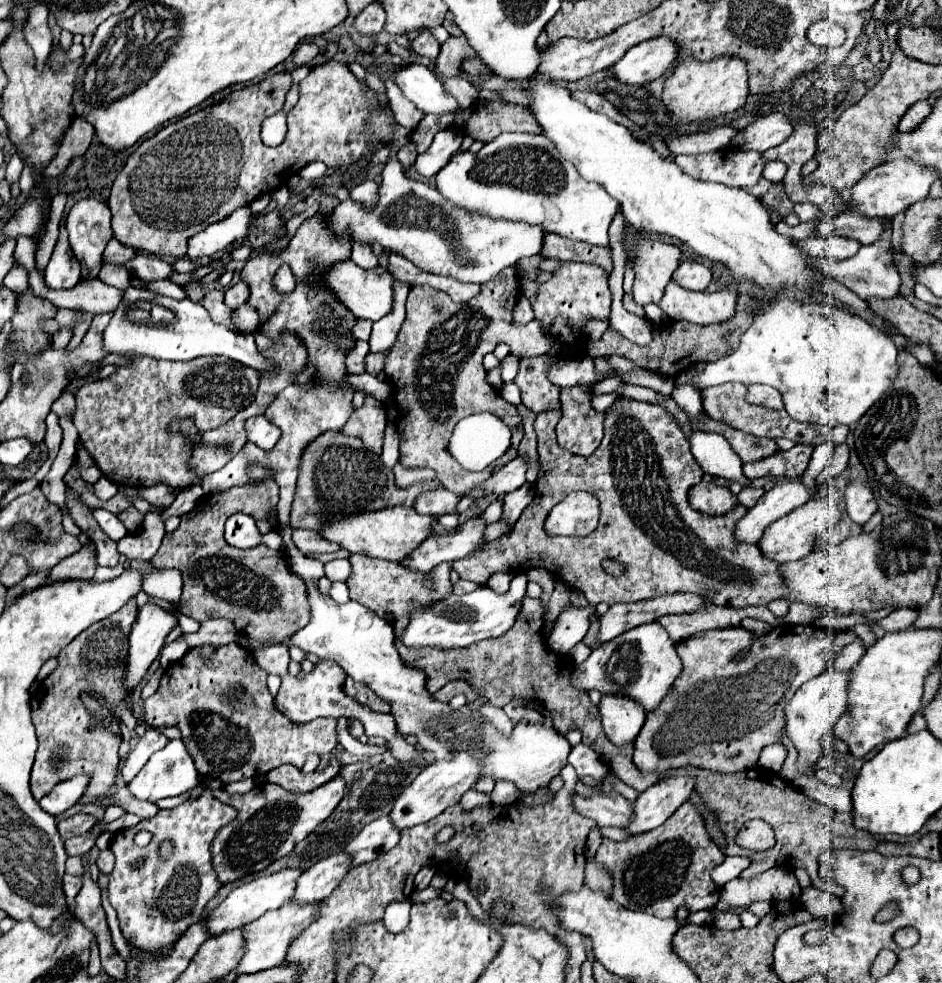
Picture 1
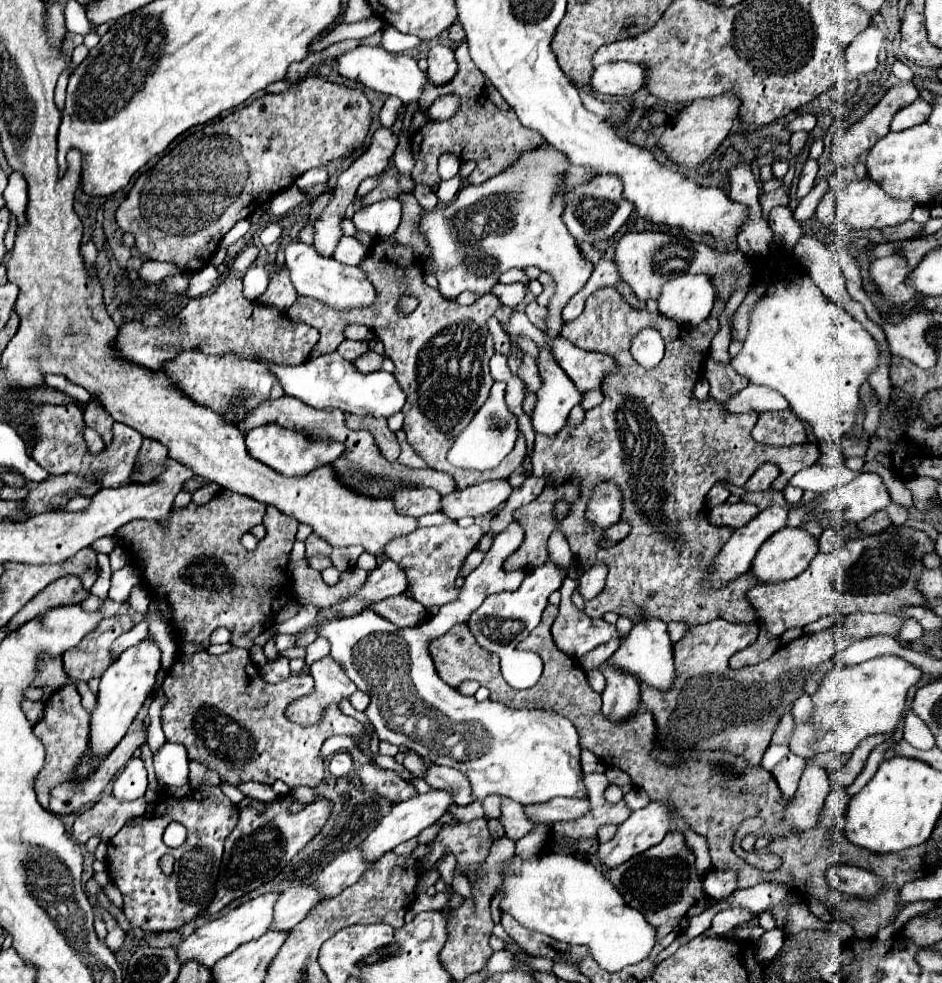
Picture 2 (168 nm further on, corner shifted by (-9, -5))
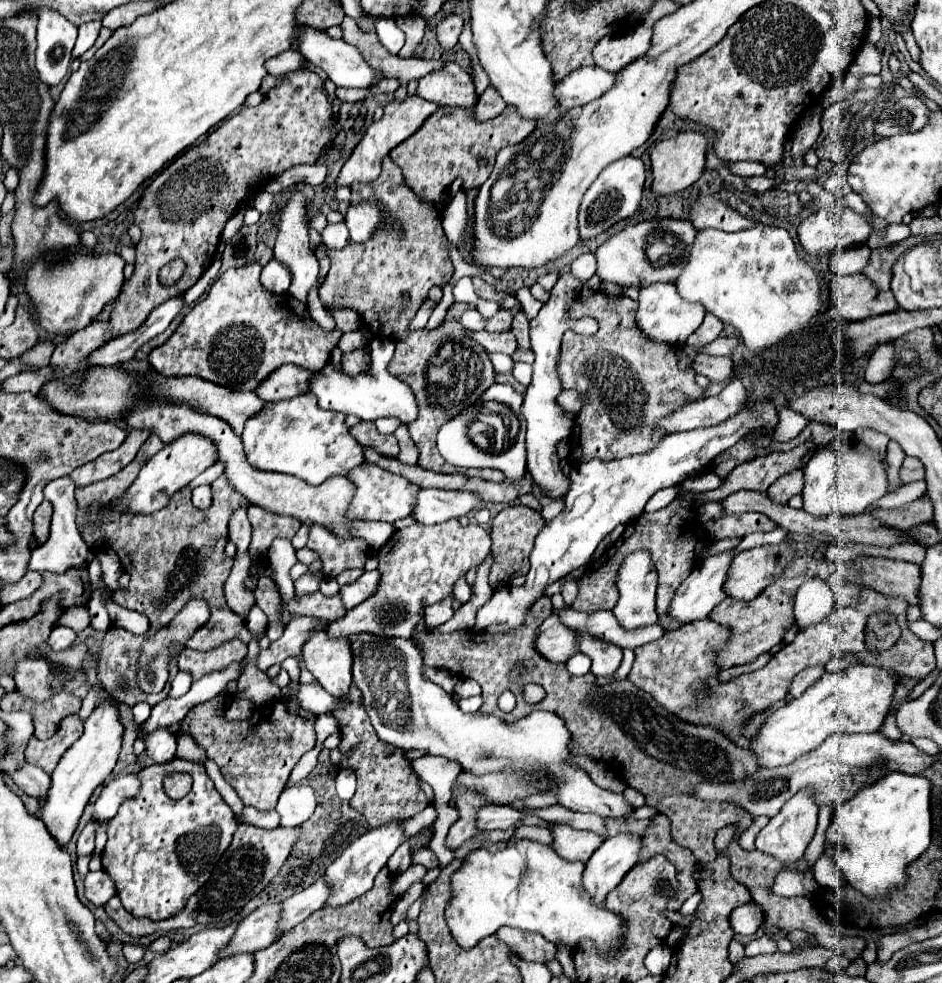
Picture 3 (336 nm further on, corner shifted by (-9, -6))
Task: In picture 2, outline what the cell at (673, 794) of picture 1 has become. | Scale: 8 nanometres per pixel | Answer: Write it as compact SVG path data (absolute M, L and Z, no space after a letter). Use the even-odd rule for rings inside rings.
M651 802L649 806L645 806L641 810L635 810L623 824L619 824L613 840L599 846L597 856L599 856L599 862L601 862L603 870L609 872L609 870L613 870L613 866L621 866L621 862L627 862L629 858L633 858L637 854L643 854L647 848L659 844L663 840L663 836L669 832L671 820L673 820L673 814L671 814L671 808L667 804Z

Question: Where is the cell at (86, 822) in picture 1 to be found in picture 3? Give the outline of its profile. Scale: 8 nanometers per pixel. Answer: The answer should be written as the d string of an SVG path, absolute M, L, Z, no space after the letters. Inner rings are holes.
M89 821L77 839L77 855L91 855L95 849L95 829L97 821Z

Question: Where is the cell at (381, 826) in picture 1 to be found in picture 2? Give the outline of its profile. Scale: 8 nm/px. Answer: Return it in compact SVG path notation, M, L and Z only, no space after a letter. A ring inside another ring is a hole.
M359 848L347 850L347 852L339 854L333 862L329 862L317 874L317 878L313 880L311 886L321 894L321 898L335 898L347 886L357 882L369 866L371 864L367 864L363 860L363 854Z

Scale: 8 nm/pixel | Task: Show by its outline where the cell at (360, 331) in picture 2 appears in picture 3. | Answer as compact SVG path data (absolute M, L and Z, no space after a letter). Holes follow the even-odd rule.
M331 311L331 315L335 317L337 329L339 329L341 333L361 329L361 317L359 317L355 311Z

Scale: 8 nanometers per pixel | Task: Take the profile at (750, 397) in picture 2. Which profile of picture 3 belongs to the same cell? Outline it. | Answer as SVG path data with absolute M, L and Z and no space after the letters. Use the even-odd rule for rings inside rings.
M735 379L719 395L689 403L677 409L673 415L661 419L661 427L667 433L691 431L697 427L713 427L747 409L747 399L749 391L739 379Z

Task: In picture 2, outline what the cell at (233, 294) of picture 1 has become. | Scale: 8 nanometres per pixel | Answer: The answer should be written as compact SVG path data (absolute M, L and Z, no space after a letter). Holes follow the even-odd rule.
M283 266L281 272L277 276L273 276L269 280L269 288L263 296L257 298L263 304L275 306L281 312L287 312L289 306L293 306L293 302L297 300L297 292L293 290L293 284L289 282L289 270Z

